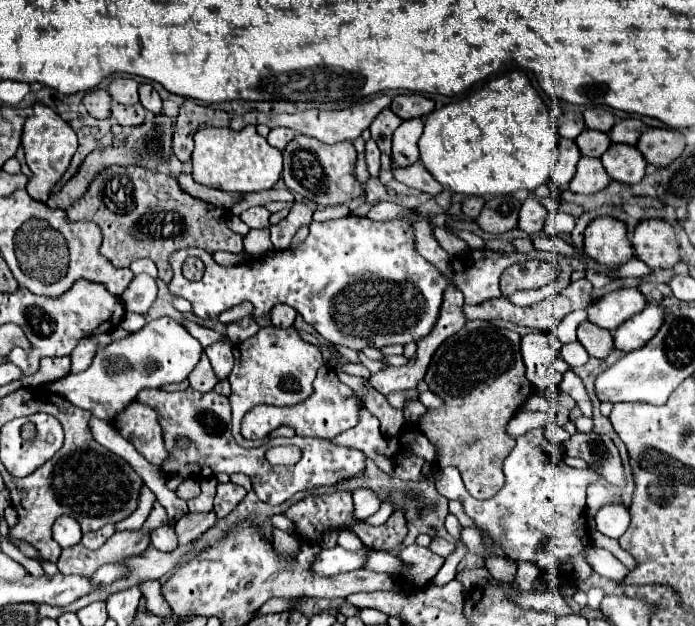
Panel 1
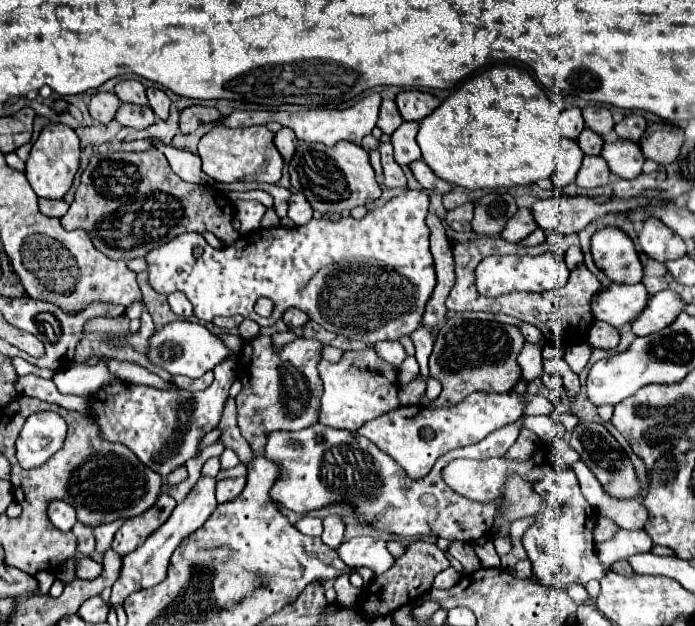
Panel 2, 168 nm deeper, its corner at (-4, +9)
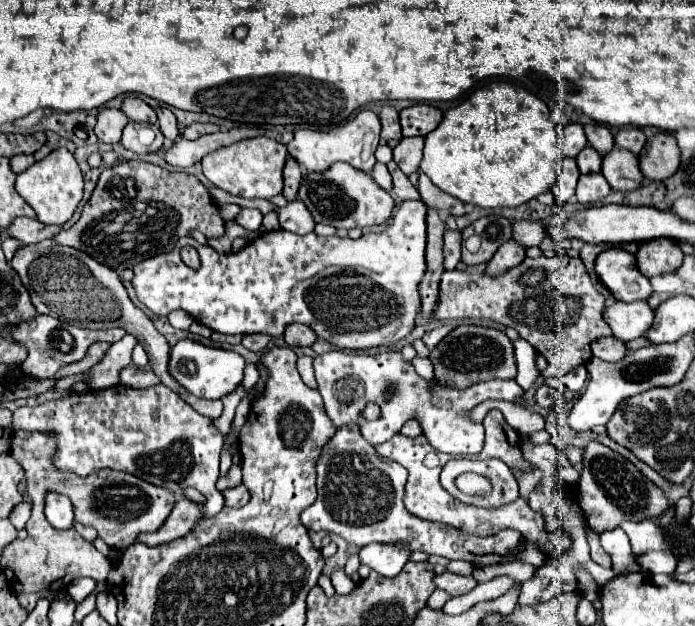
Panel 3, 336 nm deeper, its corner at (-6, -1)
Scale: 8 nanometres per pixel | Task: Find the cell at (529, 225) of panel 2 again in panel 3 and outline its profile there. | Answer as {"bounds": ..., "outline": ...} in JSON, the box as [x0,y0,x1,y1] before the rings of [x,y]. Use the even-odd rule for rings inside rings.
{"bounds":[486,240,526,274],"outline":[[[508,240],[490,258],[490,262],[486,266],[486,272],[488,274],[502,274],[508,268],[520,264],[524,258],[526,258],[526,248],[518,246],[518,242],[514,242],[514,240]]]}

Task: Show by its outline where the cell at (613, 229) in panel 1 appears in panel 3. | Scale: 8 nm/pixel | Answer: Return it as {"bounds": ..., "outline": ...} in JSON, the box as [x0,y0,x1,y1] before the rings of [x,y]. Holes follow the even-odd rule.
{"bounds":[596,248,652,300],"outline":[[[608,248],[596,258],[596,274],[616,300],[646,300],[652,294],[650,280],[638,270],[636,258],[622,248]]]}

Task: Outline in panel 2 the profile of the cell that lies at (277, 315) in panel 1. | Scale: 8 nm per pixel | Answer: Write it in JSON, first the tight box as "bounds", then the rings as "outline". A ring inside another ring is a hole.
{"bounds":[282,308,308,328],"outline":[[[292,308],[292,310],[286,310],[286,312],[284,312],[282,320],[284,320],[284,324],[286,324],[288,328],[300,328],[300,326],[304,326],[304,324],[308,322],[308,316],[306,316],[302,310]]]}

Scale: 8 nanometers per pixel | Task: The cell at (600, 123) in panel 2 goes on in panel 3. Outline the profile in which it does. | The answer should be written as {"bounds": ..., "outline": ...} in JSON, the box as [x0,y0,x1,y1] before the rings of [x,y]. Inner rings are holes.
{"bounds":[584,122,614,156],"outline":[[[592,122],[592,124],[586,124],[584,130],[586,130],[588,144],[592,148],[596,148],[602,156],[614,148],[614,138],[612,138],[612,134],[610,134],[610,130],[608,130],[606,124]]]}

